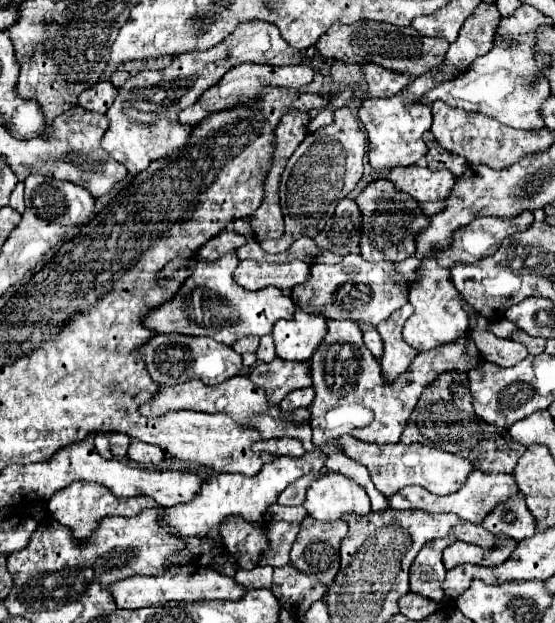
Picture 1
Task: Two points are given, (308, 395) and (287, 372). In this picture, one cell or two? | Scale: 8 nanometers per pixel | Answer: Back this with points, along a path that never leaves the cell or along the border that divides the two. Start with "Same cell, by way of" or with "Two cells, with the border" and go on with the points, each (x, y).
Two cells, with the border (279, 406), (280, 402), (282, 402), (282, 400), (290, 392), (293, 392), (294, 390), (304, 389), (307, 387), (312, 387)

